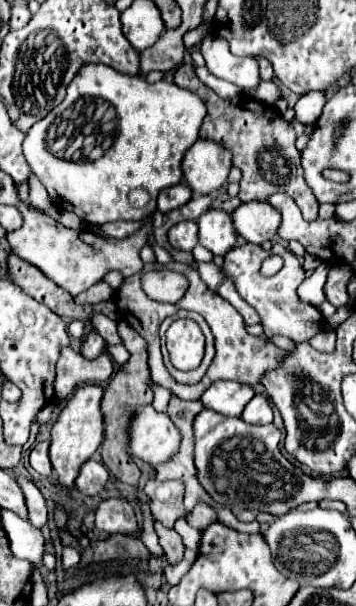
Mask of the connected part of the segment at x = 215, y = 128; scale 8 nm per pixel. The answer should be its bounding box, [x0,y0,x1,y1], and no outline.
[175,63,319,221]

